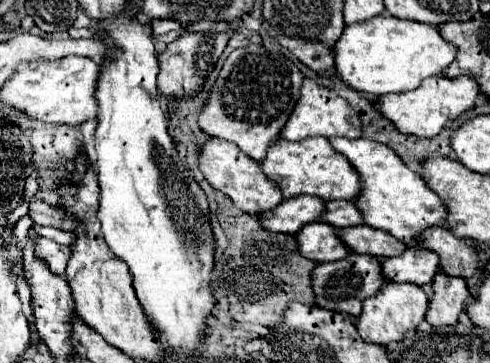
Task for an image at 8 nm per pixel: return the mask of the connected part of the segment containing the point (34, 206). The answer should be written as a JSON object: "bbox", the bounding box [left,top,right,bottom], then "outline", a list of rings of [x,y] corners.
{"bbox":[28,196,76,230],"outline":[[[36,196],[28,200],[28,216],[32,218],[34,224],[46,224],[60,230],[74,230],[74,224],[76,224],[74,218],[66,218],[62,210],[38,200]]]}

